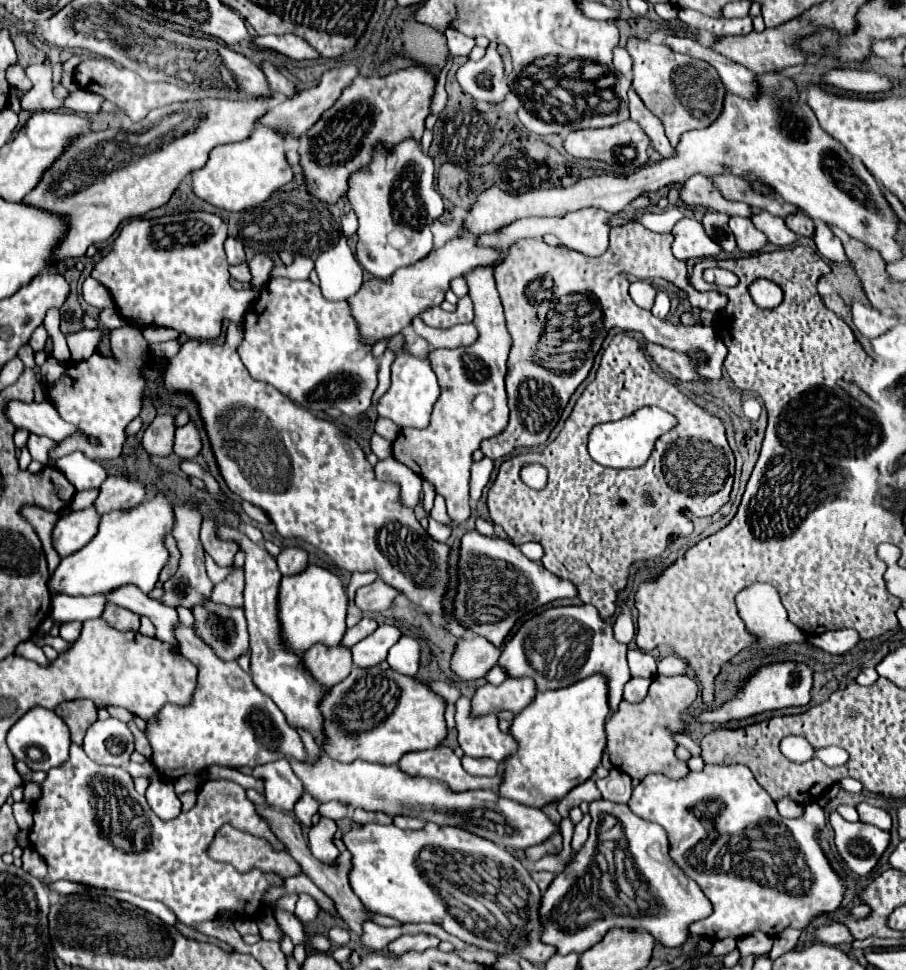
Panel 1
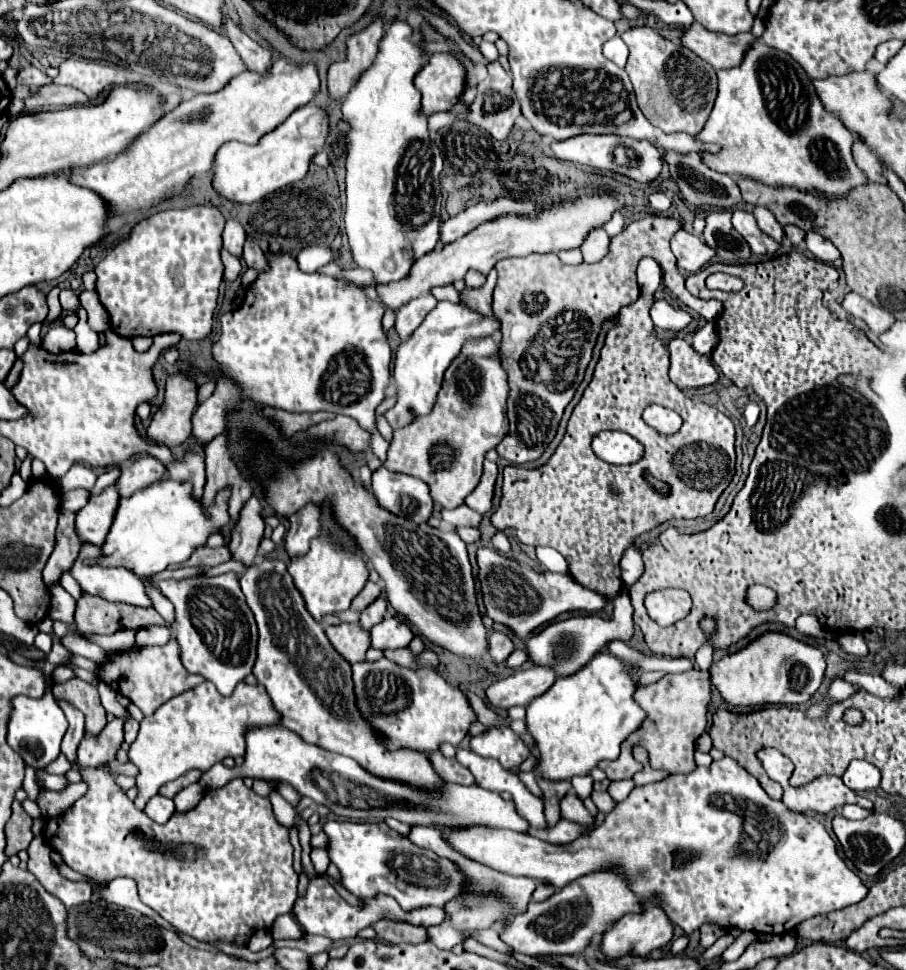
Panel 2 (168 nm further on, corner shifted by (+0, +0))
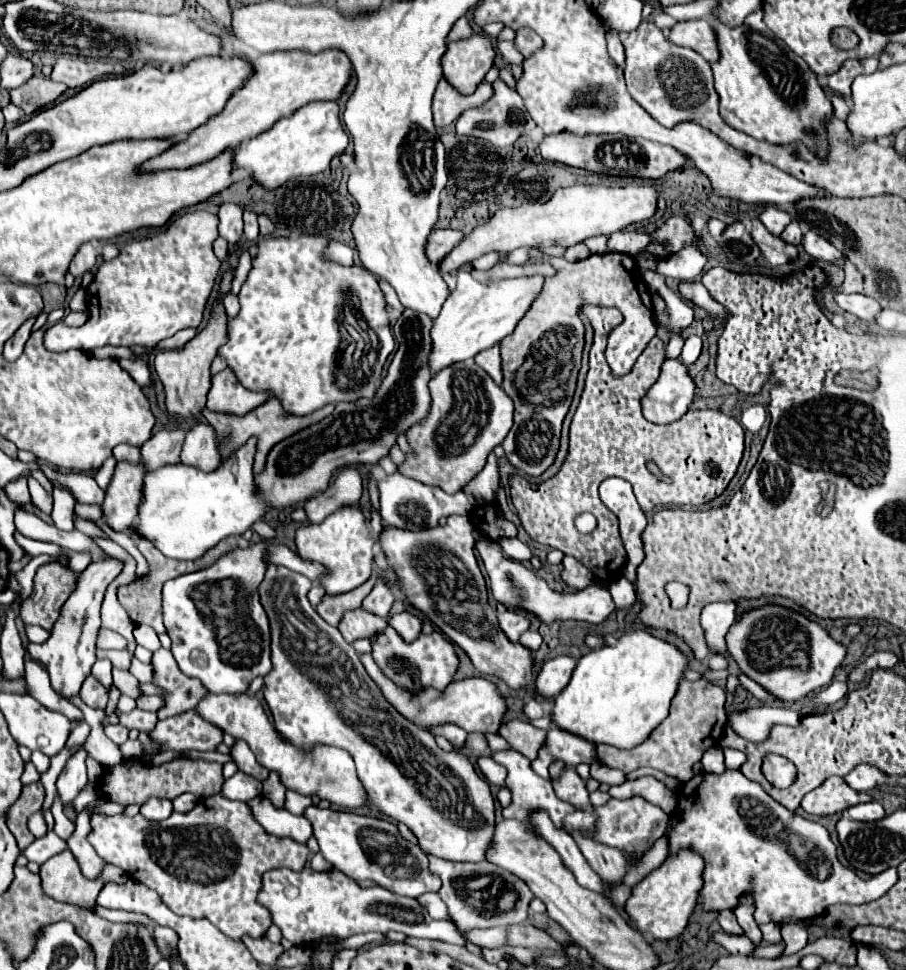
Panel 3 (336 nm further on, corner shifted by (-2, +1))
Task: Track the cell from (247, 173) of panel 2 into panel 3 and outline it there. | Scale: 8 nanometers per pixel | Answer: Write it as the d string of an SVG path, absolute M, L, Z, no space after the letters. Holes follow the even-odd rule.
M314 101L290 117L280 119L274 129L268 129L260 137L244 141L236 147L232 161L234 167L248 169L252 179L264 189L278 189L292 177L300 175L316 175L328 169L332 157L340 155L348 145L348 133L344 131L338 117L336 101Z

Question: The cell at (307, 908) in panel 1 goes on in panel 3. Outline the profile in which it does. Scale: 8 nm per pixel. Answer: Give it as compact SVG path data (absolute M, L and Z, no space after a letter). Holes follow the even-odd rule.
M288 791L288 793L286 793L286 805L284 805L284 809L288 809L290 813L302 815L304 809L310 807L310 805L312 805L312 797L300 795L300 793L296 793L296 791Z

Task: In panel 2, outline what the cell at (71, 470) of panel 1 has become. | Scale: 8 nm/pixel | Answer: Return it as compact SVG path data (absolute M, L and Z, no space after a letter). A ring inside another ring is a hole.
M72 466L68 470L68 474L64 478L58 480L58 486L62 492L68 492L68 490L74 490L74 488L86 488L86 490L92 490L94 488L94 482L96 482L96 474L86 468L86 466Z

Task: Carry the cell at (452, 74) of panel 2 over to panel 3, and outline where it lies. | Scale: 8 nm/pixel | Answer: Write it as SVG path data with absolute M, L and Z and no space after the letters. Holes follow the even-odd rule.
M486 35L448 43L442 57L442 77L458 89L458 93L474 93L494 61L494 45Z

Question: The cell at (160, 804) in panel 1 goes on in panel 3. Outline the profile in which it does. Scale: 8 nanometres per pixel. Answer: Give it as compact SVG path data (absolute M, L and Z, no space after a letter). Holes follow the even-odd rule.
M152 797L148 799L140 813L146 817L146 819L152 819L152 821L162 821L162 819L168 819L172 815L174 807L172 807L172 801L170 799L158 799L158 797Z

